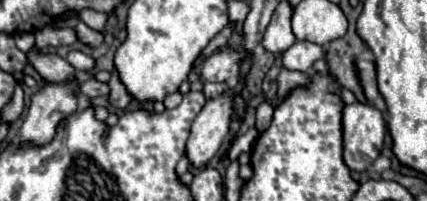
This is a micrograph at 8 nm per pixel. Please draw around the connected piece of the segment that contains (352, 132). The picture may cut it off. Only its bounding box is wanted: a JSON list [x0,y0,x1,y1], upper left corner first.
[342,102,386,170]

